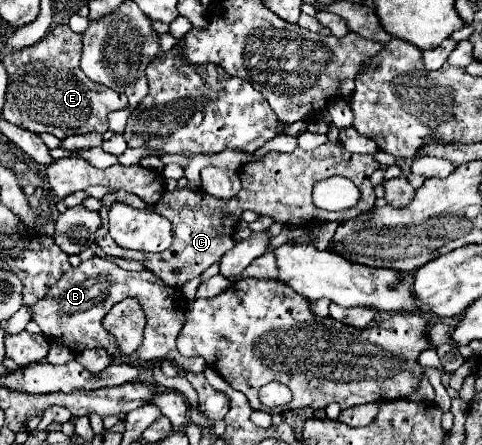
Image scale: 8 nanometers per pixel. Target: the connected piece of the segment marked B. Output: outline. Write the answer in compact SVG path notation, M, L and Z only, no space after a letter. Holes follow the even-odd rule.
M95 256L67 270L61 276L61 280L55 286L51 286L45 298L41 298L35 306L31 306L31 310L33 310L33 320L41 326L43 334L49 336L53 342L59 342L71 348L73 352L81 352L85 348L105 348L113 354L113 362L117 364L125 362L125 364L137 366L143 362L171 360L183 372L203 372L207 366L203 358L183 358L175 346L187 312L187 302L181 290L163 284L155 274L147 270L127 272L117 264ZM125 298L139 300L147 320L143 344L129 356L119 352L117 340L103 328L103 316L113 308L113 304Z

